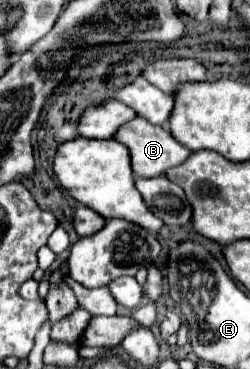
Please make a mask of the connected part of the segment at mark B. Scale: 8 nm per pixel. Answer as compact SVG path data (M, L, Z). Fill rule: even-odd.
M138 117L134 121L130 121L130 125L124 125L118 133L116 139L120 143L124 143L130 149L130 157L132 157L132 169L136 177L160 177L164 175L170 167L176 167L180 163L184 163L188 159L188 155L192 153L190 149L186 149L184 145L180 145L172 133L164 131L160 125L152 125L150 121Z

